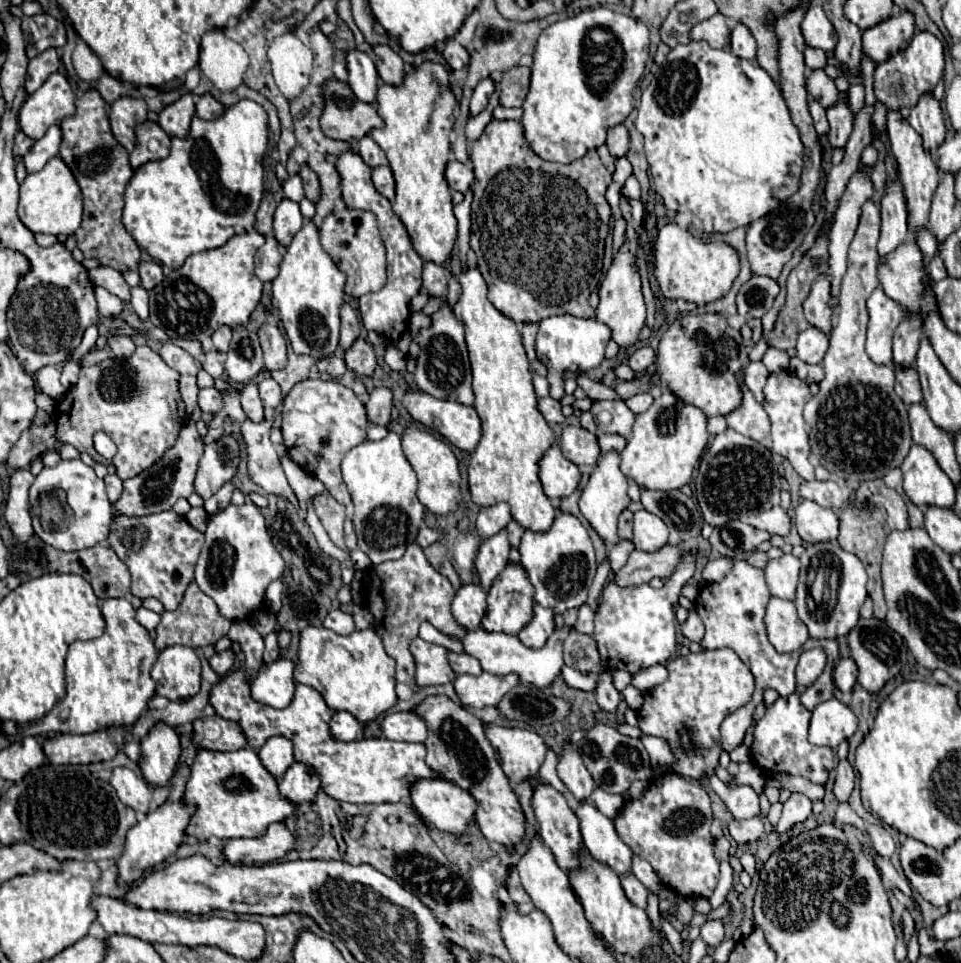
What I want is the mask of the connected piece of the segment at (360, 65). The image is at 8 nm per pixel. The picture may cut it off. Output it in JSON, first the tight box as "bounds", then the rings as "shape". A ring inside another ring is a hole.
{"bounds":[347,50,379,104],"shape":[[[351,50],[347,54],[347,70],[349,70],[349,86],[355,92],[355,96],[365,104],[375,104],[379,74],[373,60],[361,50]]]}

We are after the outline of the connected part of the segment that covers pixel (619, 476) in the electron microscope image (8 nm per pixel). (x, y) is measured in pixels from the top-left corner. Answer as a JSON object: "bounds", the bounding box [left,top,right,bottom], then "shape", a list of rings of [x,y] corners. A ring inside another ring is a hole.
{"bounds":[579,454,629,544],"shape":[[[605,454],[599,458],[597,470],[591,474],[589,484],[585,486],[581,500],[579,500],[579,508],[581,514],[587,518],[587,522],[591,524],[591,528],[603,538],[603,542],[607,544],[619,544],[619,536],[617,536],[617,518],[621,514],[621,510],[625,510],[629,506],[629,496],[627,496],[627,478],[619,468],[619,454]]]}

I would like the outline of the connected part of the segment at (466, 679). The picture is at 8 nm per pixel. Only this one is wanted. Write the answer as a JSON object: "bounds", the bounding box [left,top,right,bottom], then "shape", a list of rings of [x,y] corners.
{"bounds":[453,672,519,708],"shape":[[[483,672],[481,676],[461,674],[453,684],[463,706],[487,708],[487,706],[495,706],[499,698],[503,698],[503,694],[511,690],[511,686],[517,686],[519,678],[515,674],[493,676]]]}

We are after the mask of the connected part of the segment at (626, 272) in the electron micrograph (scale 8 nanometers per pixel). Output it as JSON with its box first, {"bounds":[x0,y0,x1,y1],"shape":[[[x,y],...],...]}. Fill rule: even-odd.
{"bounds":[597,246,645,348],"shape":[[[627,246],[621,248],[619,256],[613,260],[605,280],[599,286],[599,306],[597,306],[597,320],[607,324],[611,328],[611,340],[619,344],[619,348],[629,348],[637,344],[639,332],[645,326],[645,302],[641,296],[641,282],[639,274],[635,270],[635,256],[627,250]]]}

